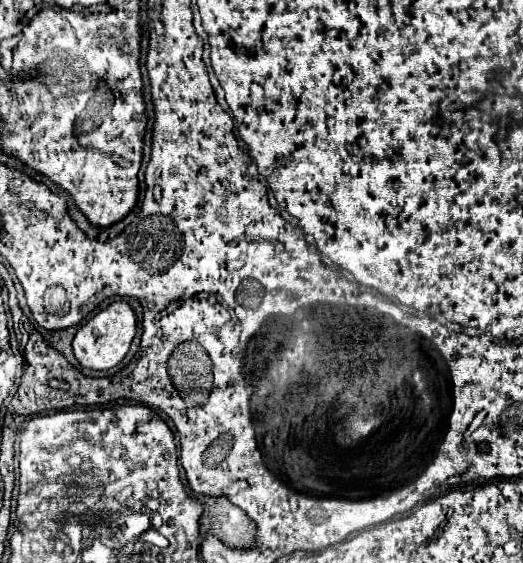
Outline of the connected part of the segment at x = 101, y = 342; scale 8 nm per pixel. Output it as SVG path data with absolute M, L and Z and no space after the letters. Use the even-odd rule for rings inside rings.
M125 301L111 303L109 307L99 311L93 319L89 319L75 333L73 353L75 353L77 361L79 361L79 365L85 367L85 369L93 369L93 371L107 371L107 369L115 367L127 355L129 345L131 345L131 341L135 337L135 329L137 329L137 319L135 319L133 309L129 307L129 303L125 303Z

